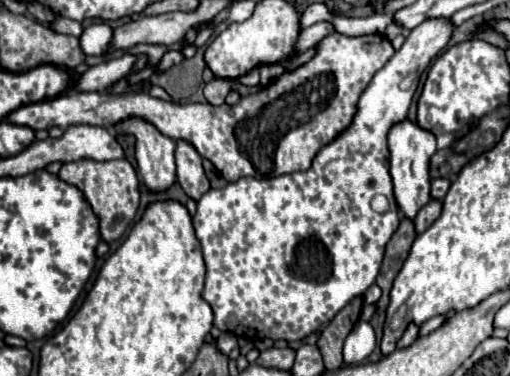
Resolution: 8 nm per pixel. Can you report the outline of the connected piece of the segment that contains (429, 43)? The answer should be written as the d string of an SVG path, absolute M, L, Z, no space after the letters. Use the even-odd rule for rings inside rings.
M427 19L427 23L415 27L403 47L395 51L363 91L351 125L321 147L307 171L271 179L241 177L235 183L227 183L223 189L207 191L199 199L193 225L207 265L203 299L215 313L213 325L217 329L251 339L301 341L327 325L351 299L361 297L371 283L375 283L385 245L401 223L389 175L387 137L391 127L407 117L419 77L447 45L451 29L447 19ZM379 193L389 199L389 209L385 213L371 209L371 199Z

